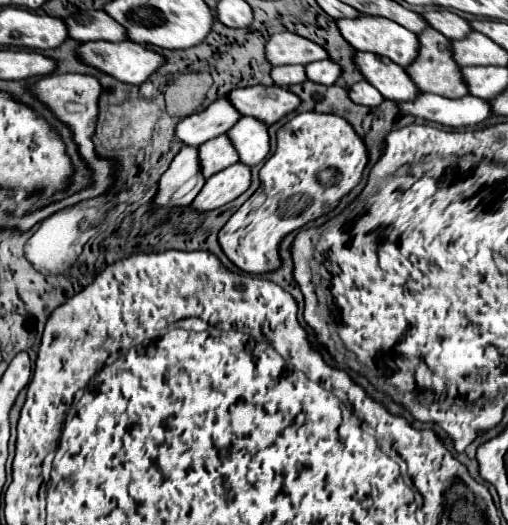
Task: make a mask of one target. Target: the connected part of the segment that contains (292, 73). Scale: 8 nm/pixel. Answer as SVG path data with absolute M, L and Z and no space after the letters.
M295 64L295 66L275 66L271 70L271 78L277 86L283 86L283 88L289 86L289 84L297 84L297 82L307 80L305 66L299 66L299 64Z

